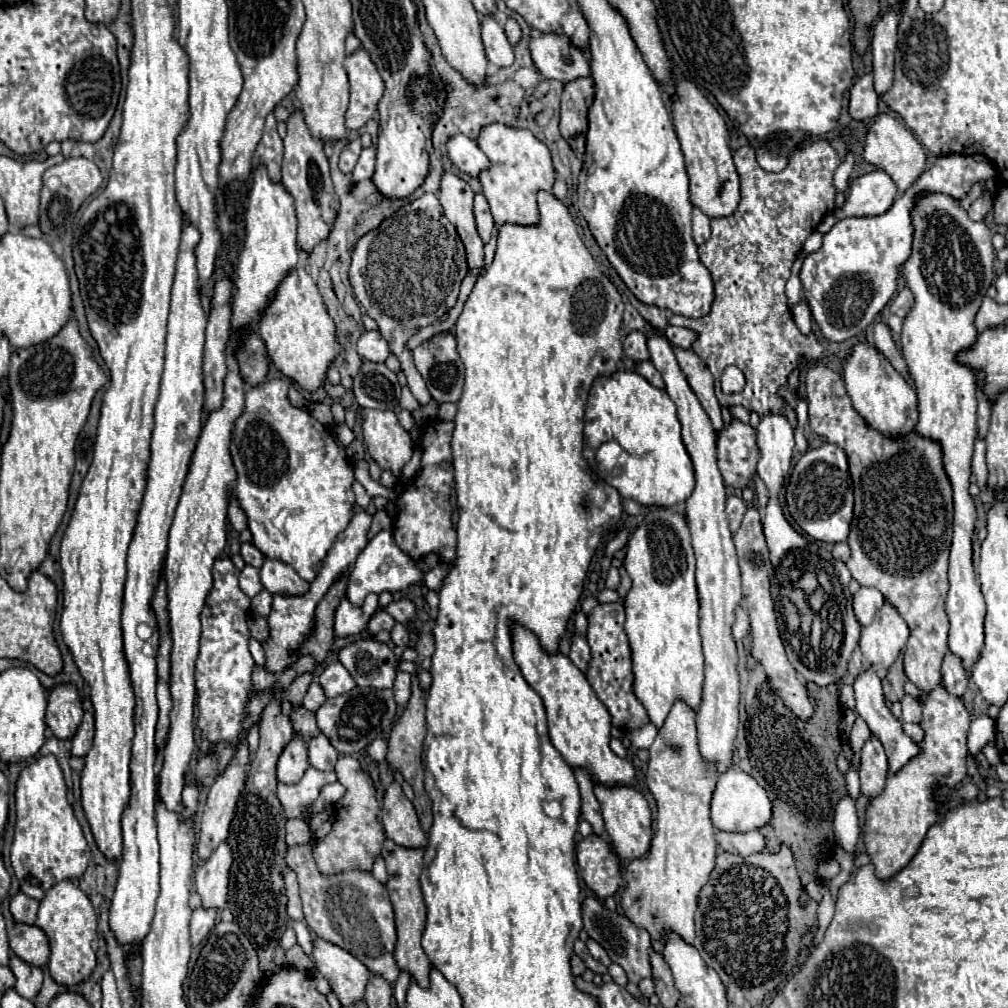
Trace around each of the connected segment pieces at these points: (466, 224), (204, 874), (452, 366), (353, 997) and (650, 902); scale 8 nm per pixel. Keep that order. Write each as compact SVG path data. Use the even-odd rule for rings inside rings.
M444 173L442 187L440 187L440 203L444 215L450 223L454 223L468 257L468 269L480 269L484 265L484 243L478 237L474 211L472 211L474 193L468 183L464 183L454 173Z
M222 843L214 855L196 869L194 881L204 909L222 909L228 899L228 871L232 865L232 851Z
M440 333L430 341L424 341L414 349L414 363L426 381L426 387L436 403L456 403L462 395L464 385L464 365L456 353L456 339L452 333Z
M314 939L312 961L314 961L316 969L326 977L326 981L330 983L332 991L336 993L336 997L340 999L342 1005L354 1005L354 1003L358 1003L358 1001L364 999L364 989L366 989L372 973L354 955L350 955L348 951L336 947L332 943L326 943L322 939Z
M678 701L664 723L664 727L658 731L656 741L652 743L650 751L650 763L646 773L648 789L652 791L656 805L658 805L658 819L656 819L656 833L652 837L652 847L648 851L646 859L636 859L626 865L624 871L624 887L622 887L622 911L624 915L634 921L640 929L646 929L652 939L652 949L662 955L662 933L678 933L688 945L694 945L694 913L698 905L698 893L702 885L706 885L714 861L716 861L716 847L714 841L714 825L710 821L710 801L714 793L714 785L718 781L718 775L714 769L708 769L702 763L702 757L698 753L698 741L696 741L696 717L690 711L690 707L682 701Z

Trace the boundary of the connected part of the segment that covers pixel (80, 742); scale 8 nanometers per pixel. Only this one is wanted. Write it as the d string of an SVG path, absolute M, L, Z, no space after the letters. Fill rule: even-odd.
M86 711L80 729L72 737L72 755L84 757L90 751L92 739L94 739L94 713L92 711Z

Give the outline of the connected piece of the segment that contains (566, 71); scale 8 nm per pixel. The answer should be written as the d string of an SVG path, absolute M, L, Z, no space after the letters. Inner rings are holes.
M536 35L530 41L530 53L536 69L546 79L570 83L578 77L590 77L590 61L564 35Z

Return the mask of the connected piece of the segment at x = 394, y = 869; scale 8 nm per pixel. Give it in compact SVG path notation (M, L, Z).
M386 839L382 845L382 857L384 857L386 869L388 869L386 889L388 889L390 901L394 905L394 915L396 915L398 941L396 941L396 949L394 949L394 961L400 967L400 971L406 971L418 985L422 985L422 989L428 989L430 961L420 945L424 925L426 925L426 905L422 899L420 881L418 881L422 867L424 867L424 851L422 849L406 849L406 847L400 847L394 841Z

